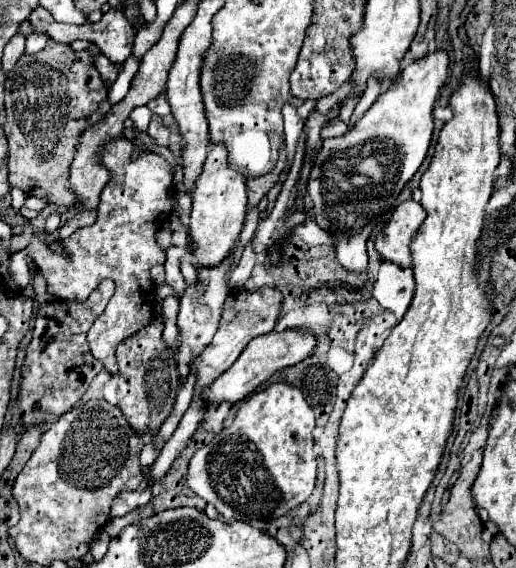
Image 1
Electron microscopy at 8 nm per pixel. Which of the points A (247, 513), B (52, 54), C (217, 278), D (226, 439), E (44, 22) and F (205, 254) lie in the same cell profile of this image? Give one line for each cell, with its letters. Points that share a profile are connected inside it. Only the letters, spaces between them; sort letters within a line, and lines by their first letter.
A D
B
C
E
F

